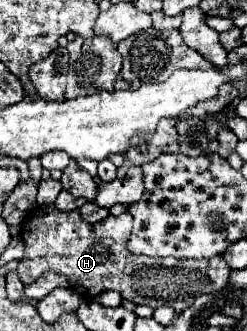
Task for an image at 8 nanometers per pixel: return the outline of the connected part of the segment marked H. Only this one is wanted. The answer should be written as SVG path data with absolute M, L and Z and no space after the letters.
M54 204L34 206L26 210L22 220L22 240L26 244L24 256L18 264L18 276L22 284L32 284L42 272L54 270L70 280L72 290L78 290L82 298L92 300L106 290L116 290L122 298L134 304L146 304L152 308L172 306L176 312L184 312L194 304L194 298L202 294L218 292L230 278L230 266L222 256L210 260L178 260L178 258L150 258L136 256L126 250L126 238L130 236L132 216L128 212L120 216L106 216L104 220L90 224L80 218L78 210L62 212Z

